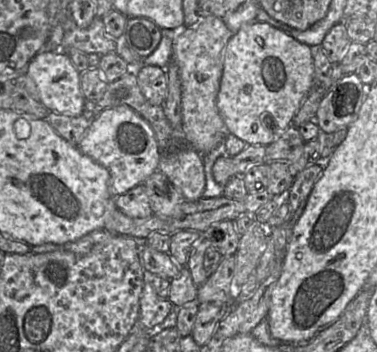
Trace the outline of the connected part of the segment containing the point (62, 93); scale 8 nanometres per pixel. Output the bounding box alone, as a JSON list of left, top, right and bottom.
[26,51,85,116]

